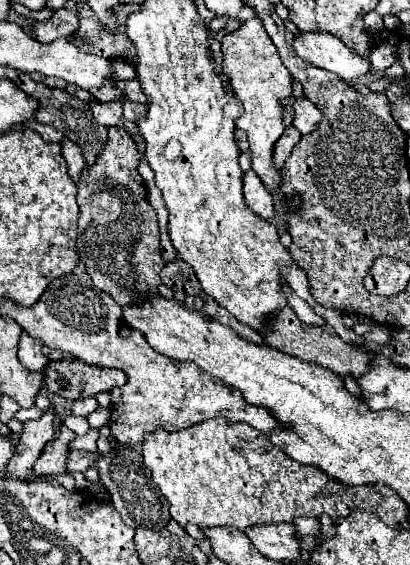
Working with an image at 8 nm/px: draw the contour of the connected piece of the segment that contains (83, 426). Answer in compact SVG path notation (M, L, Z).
M72 414L69 416L64 416L62 418L62 423L74 431L77 435L84 435L90 429L87 419L82 416L75 416Z

